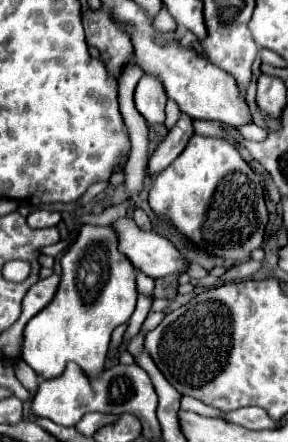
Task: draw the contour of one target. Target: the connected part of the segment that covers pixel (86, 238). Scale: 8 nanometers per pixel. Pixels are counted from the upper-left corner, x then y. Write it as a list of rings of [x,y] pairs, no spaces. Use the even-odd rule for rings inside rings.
[[[84,224],[78,230],[76,242],[68,248],[68,252],[60,260],[62,264],[62,280],[56,290],[56,298],[24,328],[24,362],[36,370],[36,374],[44,380],[56,378],[64,372],[68,362],[76,362],[88,376],[98,376],[104,370],[110,334],[116,326],[126,324],[136,310],[136,268],[128,258],[118,250],[118,234],[114,226],[96,226]]]

